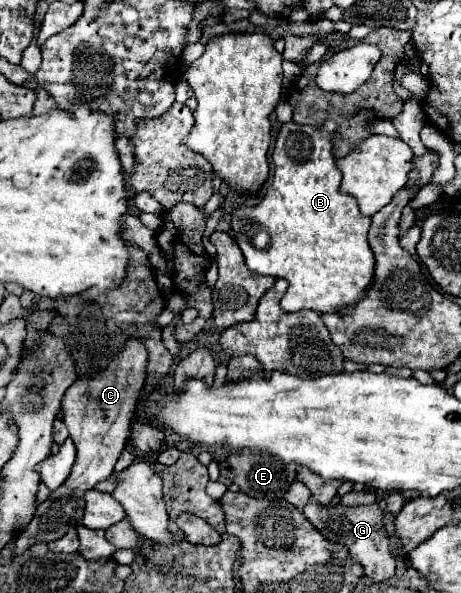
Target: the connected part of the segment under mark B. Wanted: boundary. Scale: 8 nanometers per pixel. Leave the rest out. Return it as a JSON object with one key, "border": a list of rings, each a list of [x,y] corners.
{"border":[[[326,122],[320,130],[300,124],[284,124],[278,132],[274,146],[274,176],[266,196],[256,206],[242,206],[232,214],[232,236],[244,252],[246,266],[264,276],[286,278],[290,282],[288,292],[280,306],[286,312],[314,310],[320,314],[340,312],[342,308],[354,308],[374,278],[374,254],[368,244],[368,230],[372,220],[362,216],[352,196],[340,192],[340,170],[334,164],[330,136],[336,132],[334,122]]]}

